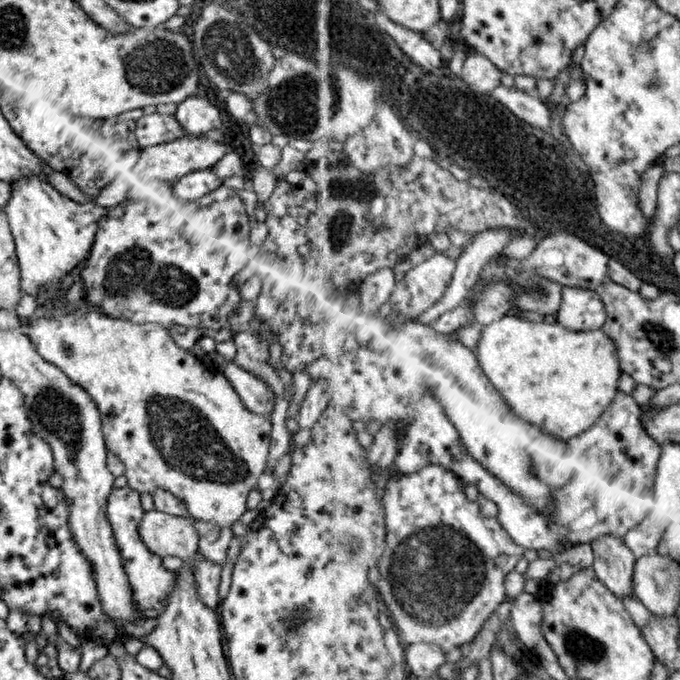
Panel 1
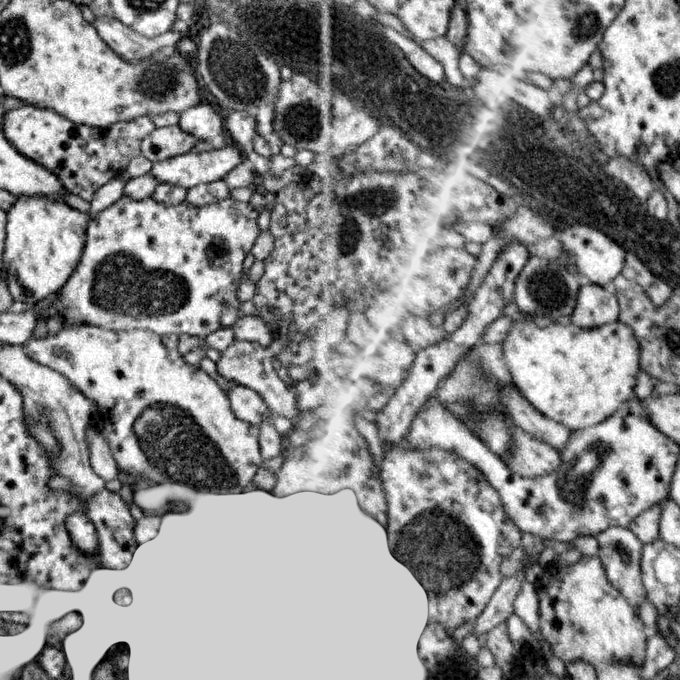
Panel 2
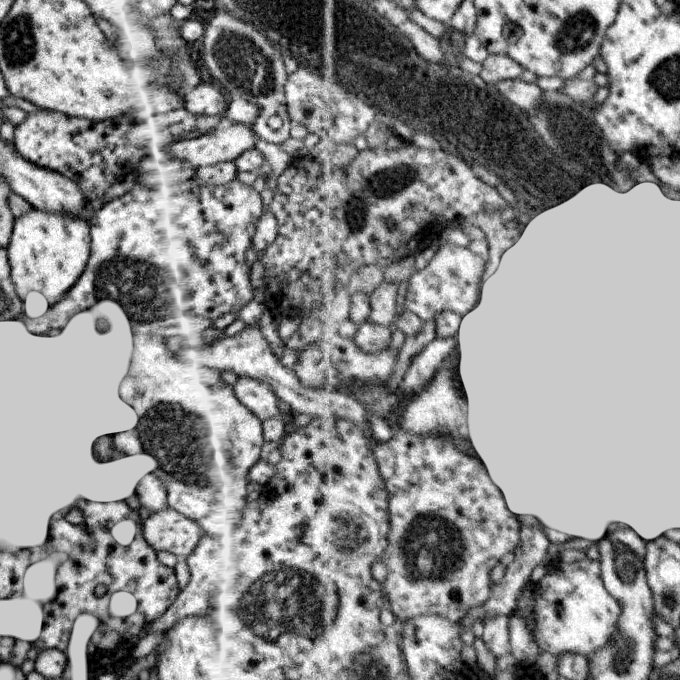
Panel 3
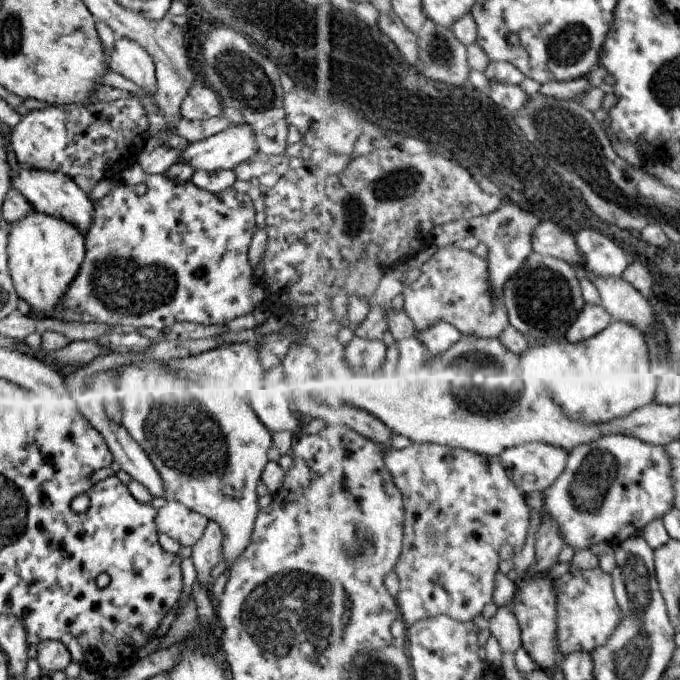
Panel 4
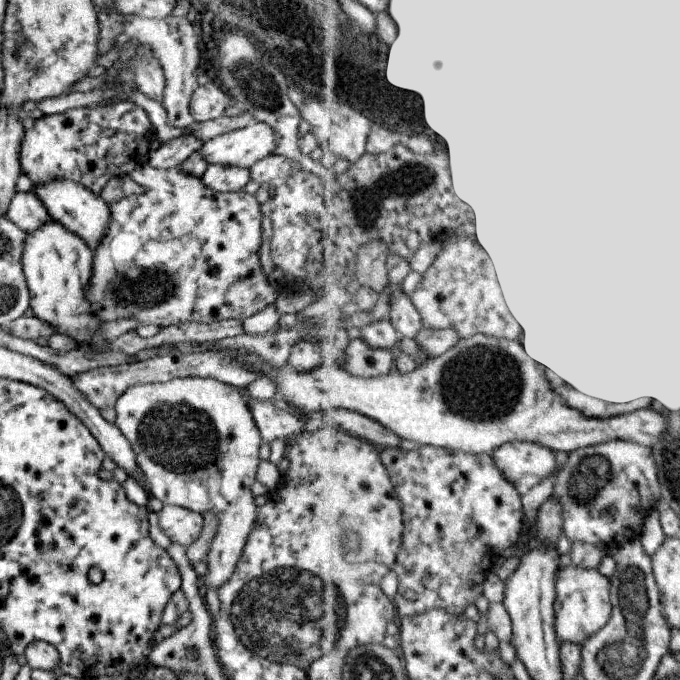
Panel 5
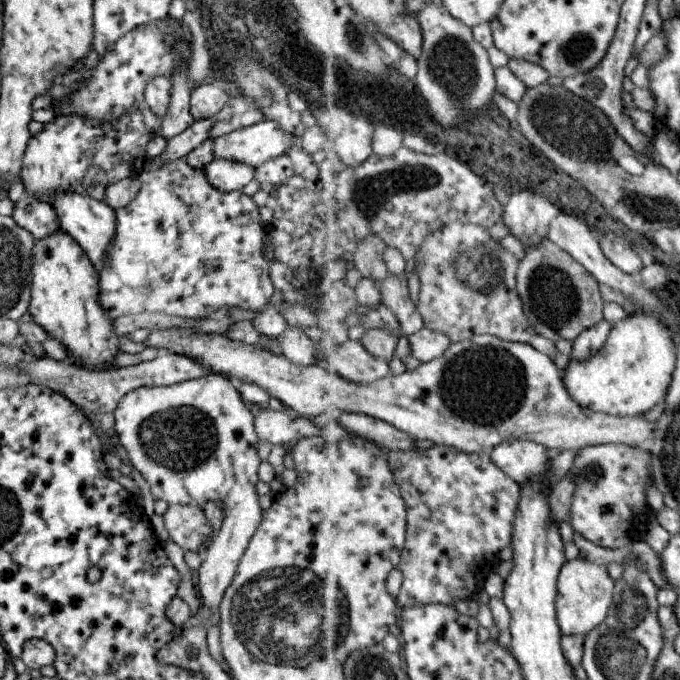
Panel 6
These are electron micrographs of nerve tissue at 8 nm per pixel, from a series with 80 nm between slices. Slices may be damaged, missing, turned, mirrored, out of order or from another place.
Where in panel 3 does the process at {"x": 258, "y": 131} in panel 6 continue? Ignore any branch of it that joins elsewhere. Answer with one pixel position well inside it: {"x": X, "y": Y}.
{"x": 216, "y": 146}

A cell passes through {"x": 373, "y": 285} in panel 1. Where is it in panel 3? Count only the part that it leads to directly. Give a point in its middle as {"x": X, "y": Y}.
{"x": 385, "y": 311}

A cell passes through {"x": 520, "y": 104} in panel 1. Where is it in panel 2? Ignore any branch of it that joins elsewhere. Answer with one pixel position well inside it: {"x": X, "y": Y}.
{"x": 536, "y": 98}

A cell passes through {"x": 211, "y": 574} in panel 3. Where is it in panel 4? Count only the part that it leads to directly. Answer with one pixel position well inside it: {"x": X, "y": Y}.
{"x": 206, "y": 552}

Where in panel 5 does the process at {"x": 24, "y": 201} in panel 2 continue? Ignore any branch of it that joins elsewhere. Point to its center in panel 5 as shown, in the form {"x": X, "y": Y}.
{"x": 57, "y": 265}

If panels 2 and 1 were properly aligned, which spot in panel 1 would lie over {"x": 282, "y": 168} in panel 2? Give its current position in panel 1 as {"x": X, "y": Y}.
{"x": 278, "y": 156}

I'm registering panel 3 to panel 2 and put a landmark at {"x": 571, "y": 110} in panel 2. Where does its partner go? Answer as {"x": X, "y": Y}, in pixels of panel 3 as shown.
{"x": 567, "y": 110}

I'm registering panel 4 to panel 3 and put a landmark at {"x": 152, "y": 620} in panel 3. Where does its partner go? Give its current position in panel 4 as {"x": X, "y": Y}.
{"x": 158, "y": 612}

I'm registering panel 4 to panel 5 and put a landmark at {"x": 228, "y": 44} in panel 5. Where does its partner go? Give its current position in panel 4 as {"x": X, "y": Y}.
{"x": 221, "y": 44}

